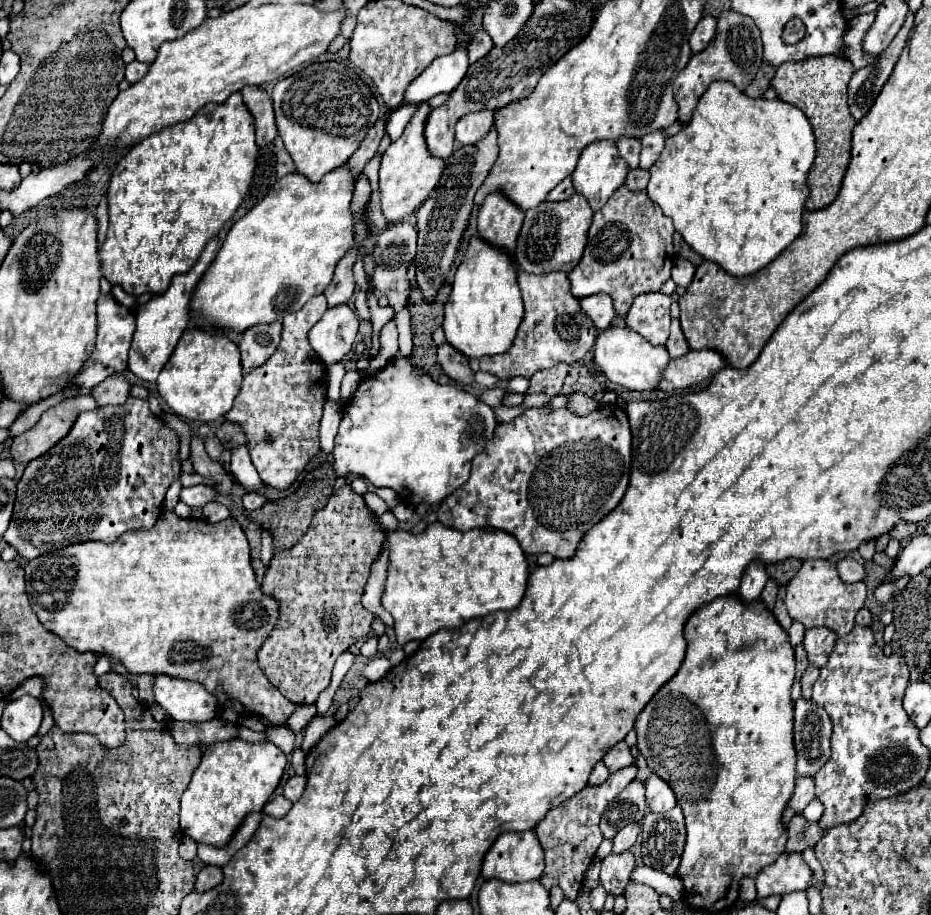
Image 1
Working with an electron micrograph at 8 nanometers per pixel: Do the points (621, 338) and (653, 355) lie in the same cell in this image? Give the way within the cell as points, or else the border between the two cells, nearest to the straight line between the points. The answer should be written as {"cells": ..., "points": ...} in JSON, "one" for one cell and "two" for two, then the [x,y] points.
{"cells":"one","points":[[637,349]]}

